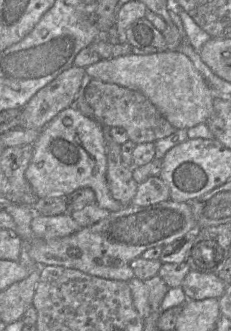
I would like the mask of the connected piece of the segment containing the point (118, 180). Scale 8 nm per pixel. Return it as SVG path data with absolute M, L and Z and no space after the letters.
M103 127L107 156L107 185L112 197L124 207L131 204L138 183L133 179L133 168L124 165L121 158L121 145L111 137L110 128L112 127Z

